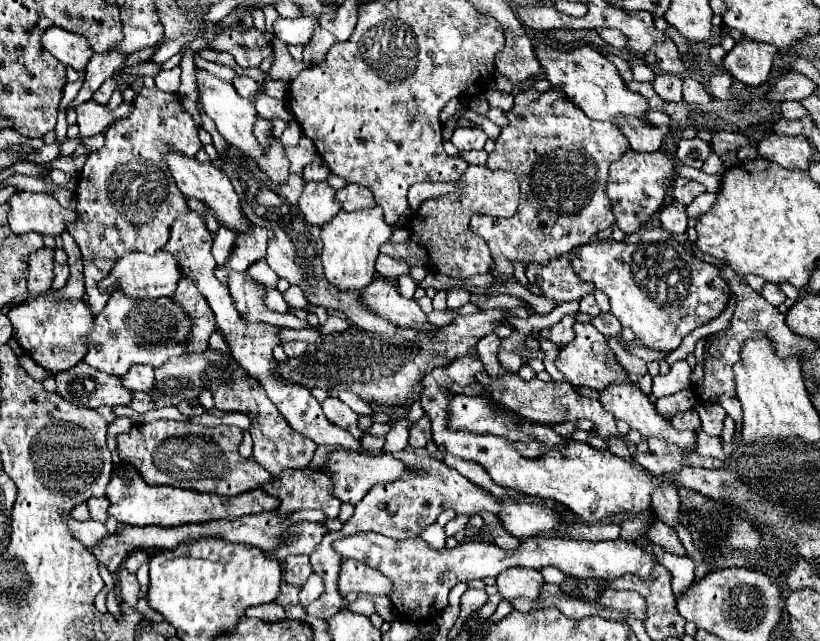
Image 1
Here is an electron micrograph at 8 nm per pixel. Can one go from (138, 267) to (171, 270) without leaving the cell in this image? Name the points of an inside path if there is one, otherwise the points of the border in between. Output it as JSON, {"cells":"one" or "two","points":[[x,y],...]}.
{"cells":"one","points":[[140,271]]}

